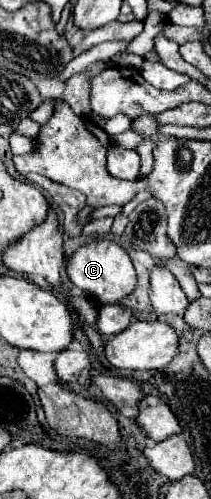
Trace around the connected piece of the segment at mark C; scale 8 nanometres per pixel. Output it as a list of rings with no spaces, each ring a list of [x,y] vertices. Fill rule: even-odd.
[[[100,237],[80,247],[66,263],[66,273],[70,281],[90,295],[98,305],[118,305],[124,297],[136,289],[136,271],[128,253],[110,237]]]

